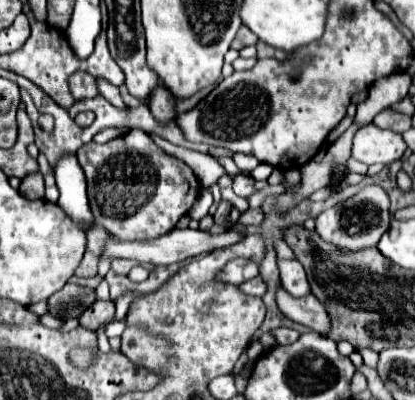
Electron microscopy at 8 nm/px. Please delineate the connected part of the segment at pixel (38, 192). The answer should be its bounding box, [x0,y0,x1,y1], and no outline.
[19,171,45,199]

